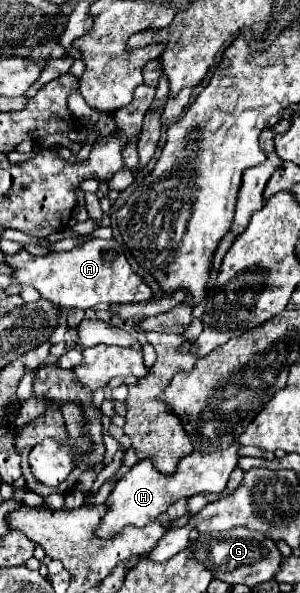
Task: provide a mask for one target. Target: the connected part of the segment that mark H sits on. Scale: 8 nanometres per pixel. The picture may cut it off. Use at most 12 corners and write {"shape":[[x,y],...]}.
{"shape":[[238,443],[190,453],[172,477],[138,461],[106,499],[98,539],[144,527],[182,497],[222,493]]}

